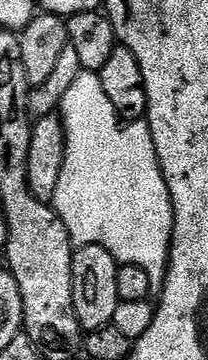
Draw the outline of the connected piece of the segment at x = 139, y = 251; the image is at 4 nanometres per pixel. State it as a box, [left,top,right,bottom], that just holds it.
[51,70,173,292]

